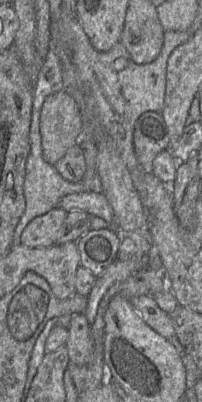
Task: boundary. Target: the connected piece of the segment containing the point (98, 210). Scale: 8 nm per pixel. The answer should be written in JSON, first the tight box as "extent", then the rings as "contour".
{"extent":[57,191,115,223],"contour":[[[102,191],[69,194],[62,197],[57,206],[66,212],[83,211],[92,217],[102,218],[107,223],[115,223],[113,210]]]}

